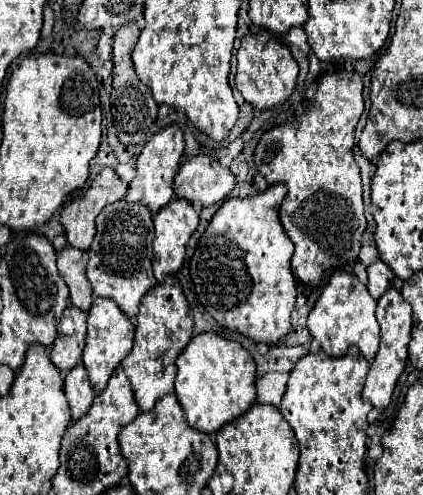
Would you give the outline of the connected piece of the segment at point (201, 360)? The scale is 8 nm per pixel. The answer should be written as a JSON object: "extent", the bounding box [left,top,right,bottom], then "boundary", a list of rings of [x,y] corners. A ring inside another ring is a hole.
{"extent":[175,334,255,434],"boundary":[[[197,334],[177,358],[175,394],[187,424],[205,434],[215,434],[231,418],[243,416],[255,402],[255,362],[251,354],[233,340],[217,334]]]}

